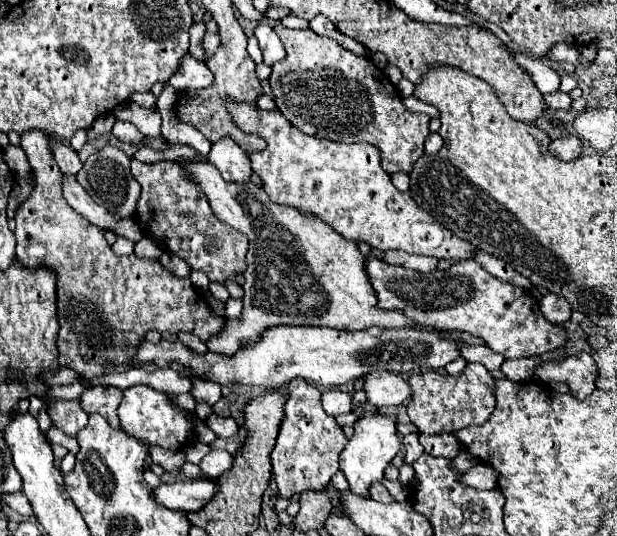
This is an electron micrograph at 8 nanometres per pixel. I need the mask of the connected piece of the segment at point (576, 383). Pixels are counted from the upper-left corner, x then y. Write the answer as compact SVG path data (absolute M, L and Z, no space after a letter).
M578 352L568 356L562 362L546 362L540 364L534 372L536 378L540 378L544 384L552 384L552 382L568 382L570 390L584 400L586 396L590 396L596 386L596 376L598 376L598 368L594 358L588 352Z

